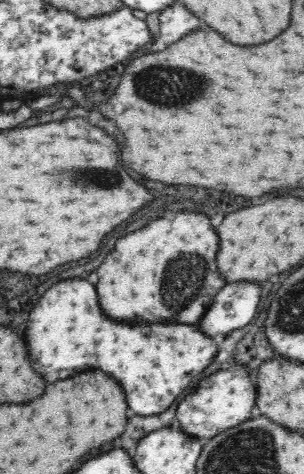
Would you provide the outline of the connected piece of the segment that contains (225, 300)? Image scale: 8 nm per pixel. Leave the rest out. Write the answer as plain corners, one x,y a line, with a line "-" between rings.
227,283
213,299
209,311
205,313
205,317
201,319
199,327
203,333
207,333
209,337
215,337
215,333
233,333
233,329
241,329
247,323
251,323
251,319
257,315
257,305
261,301
261,289
255,283

